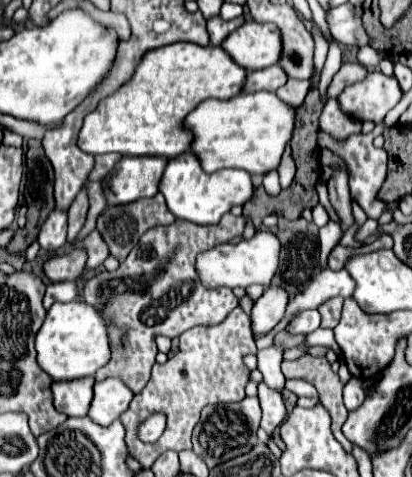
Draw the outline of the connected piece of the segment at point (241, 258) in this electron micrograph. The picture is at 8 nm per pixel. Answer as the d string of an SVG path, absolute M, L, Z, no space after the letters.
M256 231L254 237L244 239L240 243L222 243L214 249L202 251L196 259L196 269L200 275L202 285L206 289L218 289L218 287L248 287L248 285L270 285L276 269L278 269L278 257L280 257L280 245L278 237L270 231Z

